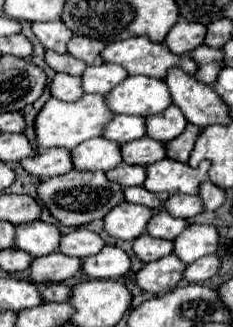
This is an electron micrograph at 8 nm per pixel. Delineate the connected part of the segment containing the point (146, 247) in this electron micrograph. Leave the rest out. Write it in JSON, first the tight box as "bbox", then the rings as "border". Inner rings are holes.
{"bbox":[133,233,173,263],"border":[[[145,233],[133,241],[133,251],[143,263],[149,263],[149,261],[157,261],[157,259],[173,253],[173,241],[157,239],[157,237],[151,237]]]}

